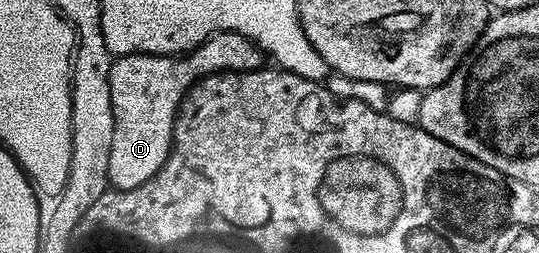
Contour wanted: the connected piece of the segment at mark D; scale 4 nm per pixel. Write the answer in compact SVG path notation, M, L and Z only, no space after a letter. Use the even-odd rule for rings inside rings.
M220 31L183 55L118 55L109 65L109 92L113 110L111 153L107 161L108 186L130 191L155 177L173 150L173 126L187 92L200 79L224 71L260 71L267 56L243 33Z

